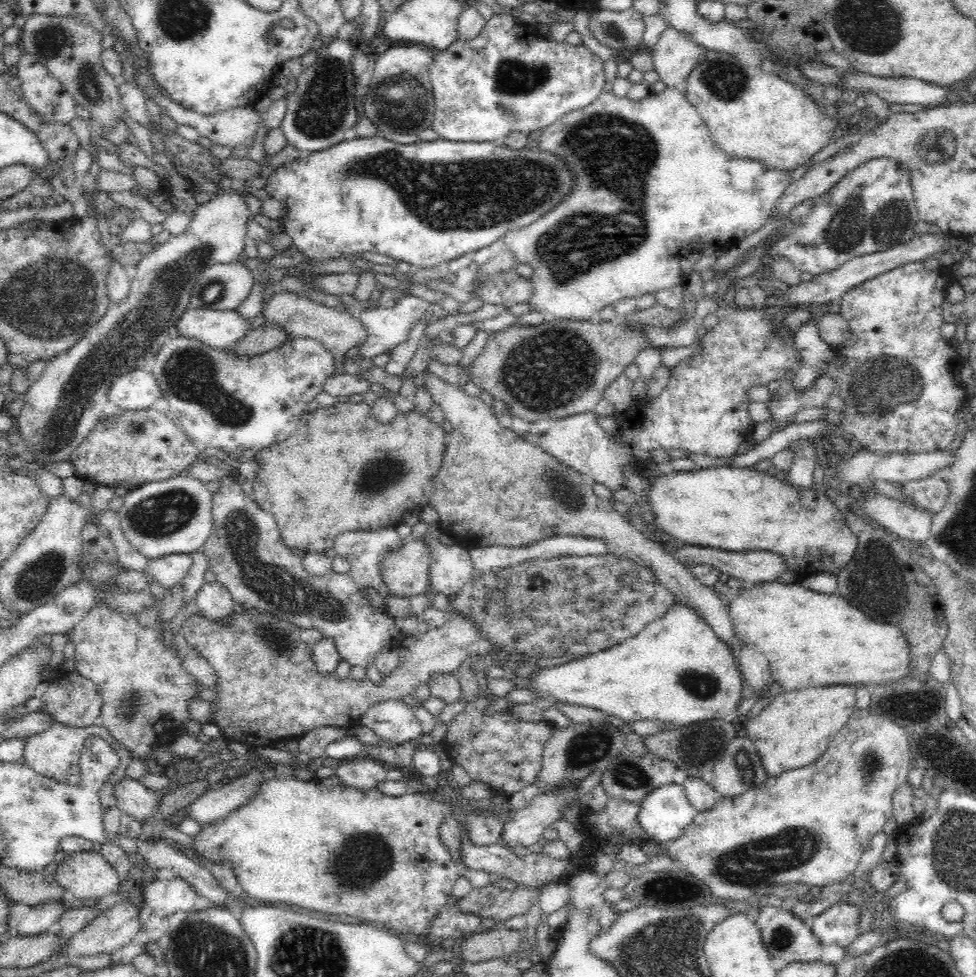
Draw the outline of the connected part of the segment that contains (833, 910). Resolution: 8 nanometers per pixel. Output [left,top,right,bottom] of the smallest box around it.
[810,903,860,946]

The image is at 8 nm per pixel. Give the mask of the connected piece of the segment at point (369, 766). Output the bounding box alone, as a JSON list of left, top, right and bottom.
[335,758,388,792]

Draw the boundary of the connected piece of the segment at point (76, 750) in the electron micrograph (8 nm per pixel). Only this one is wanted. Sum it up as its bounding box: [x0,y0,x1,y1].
[23,722,134,810]

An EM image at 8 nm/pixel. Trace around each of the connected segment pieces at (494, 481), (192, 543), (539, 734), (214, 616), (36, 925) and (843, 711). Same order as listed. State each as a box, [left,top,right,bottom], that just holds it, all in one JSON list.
[[415,371,734,653],[116,475,212,559],[442,696,554,795],[196,581,236,622],[17,900,63,938],[746,686,856,776]]

